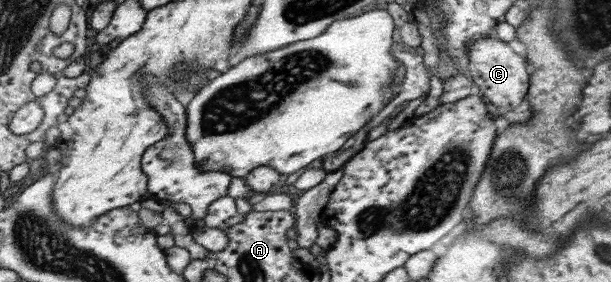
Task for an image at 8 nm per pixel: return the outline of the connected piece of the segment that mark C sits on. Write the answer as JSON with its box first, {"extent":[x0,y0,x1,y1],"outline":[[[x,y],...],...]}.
{"extent":[467,34,531,111],"outline":[[[496,34],[479,36],[468,49],[468,53],[467,69],[486,100],[509,111],[519,107],[527,99],[531,87],[531,76],[527,71],[529,63],[526,56],[521,57],[515,49],[511,49],[508,41],[502,40]]]}

